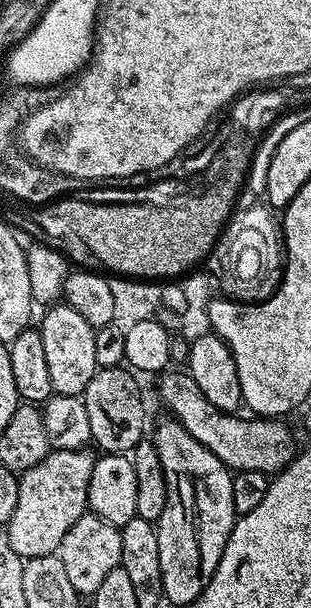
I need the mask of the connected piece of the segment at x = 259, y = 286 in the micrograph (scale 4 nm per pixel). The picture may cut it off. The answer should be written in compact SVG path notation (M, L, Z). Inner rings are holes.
M250 205L235 210L223 228L216 256L221 291L227 298L239 302L262 302L273 295L281 282L282 243L277 224L270 217L271 210L265 205Z

